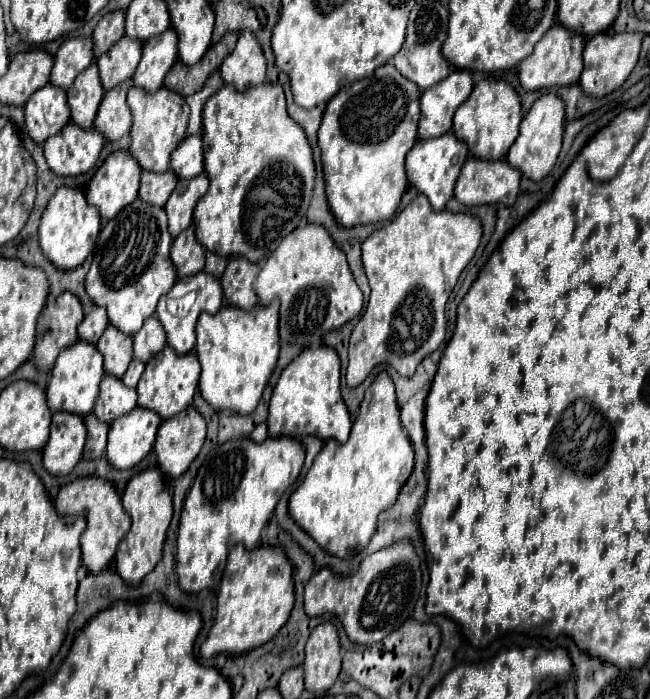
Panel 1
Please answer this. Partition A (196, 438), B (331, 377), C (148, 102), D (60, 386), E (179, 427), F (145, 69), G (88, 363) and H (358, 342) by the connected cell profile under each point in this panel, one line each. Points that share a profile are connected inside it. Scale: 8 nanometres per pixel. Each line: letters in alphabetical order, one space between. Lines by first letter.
A E
B
C
D G
F
H

